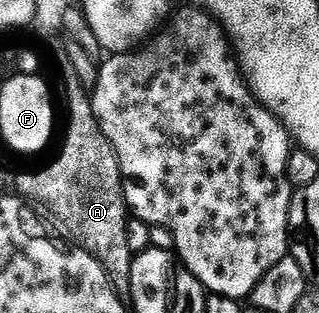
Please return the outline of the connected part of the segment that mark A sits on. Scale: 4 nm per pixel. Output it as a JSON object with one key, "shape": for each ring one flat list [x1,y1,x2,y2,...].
{"shape":[[75,65,59,67,59,75,63,83,70,89,73,99,72,135,69,136,66,143,59,147,57,160,50,167,45,167,42,171,35,172,34,175,19,176,17,187,27,198,42,203,89,250,88,254,105,266,114,287,125,293,129,290,129,274,131,273,134,253,127,245,127,225,131,218,131,212,125,205,125,184,121,181,117,154,111,145,111,141,107,141,107,137,95,117,90,88,83,85]]}

